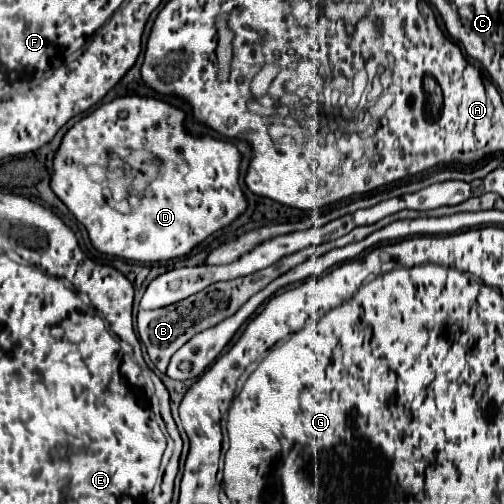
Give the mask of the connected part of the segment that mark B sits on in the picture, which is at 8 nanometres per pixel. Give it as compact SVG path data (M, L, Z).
M299 252L297 258L295 256L287 256L283 260L279 260L277 264L263 268L251 276L243 276L243 278L235 278L229 282L219 282L219 284L211 284L211 288L205 288L203 292L199 292L199 296L189 296L187 300L181 300L179 304L171 304L167 308L159 308L159 310L139 310L137 316L137 332L139 338L143 340L147 354L151 358L151 362L159 368L159 372L167 370L167 364L171 360L171 356L187 342L191 340L195 334L223 322L225 318L233 316L255 292L263 290L271 280L279 278L283 272L287 272L289 268L293 268L295 264L299 264Z

